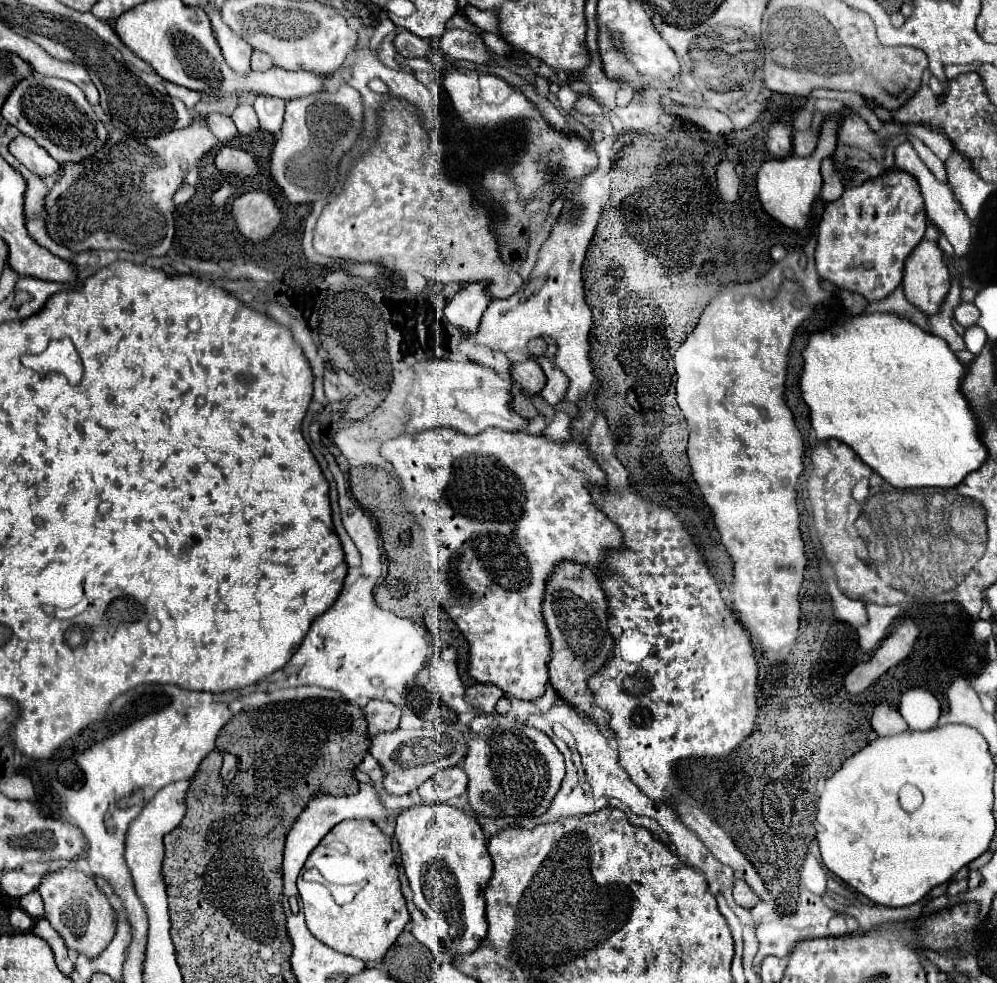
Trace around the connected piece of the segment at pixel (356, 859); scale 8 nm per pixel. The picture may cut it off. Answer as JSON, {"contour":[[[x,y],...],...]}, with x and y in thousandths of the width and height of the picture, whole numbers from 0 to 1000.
{"contour":[[[373,835],[339,837],[319,858],[319,862],[313,866],[313,870],[309,870],[309,876],[303,884],[303,888],[307,888],[311,884],[319,884],[323,888],[323,892],[331,898],[327,902],[321,898],[309,898],[303,892],[299,896],[299,906],[303,913],[303,927],[307,931],[307,941],[309,941],[311,949],[325,961],[337,965],[339,969],[363,976],[369,982],[383,978],[411,935],[409,927],[407,927],[407,917],[405,917],[405,910],[401,904],[391,854],[385,851],[385,847]]]}

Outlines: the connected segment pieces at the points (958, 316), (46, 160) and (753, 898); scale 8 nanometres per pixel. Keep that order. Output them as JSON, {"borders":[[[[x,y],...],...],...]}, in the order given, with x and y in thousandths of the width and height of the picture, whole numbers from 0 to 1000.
{"borders":[[[[963,308],[957,316],[957,325],[963,331],[977,331],[981,327],[981,314],[975,308]]],[[[18,137],[16,141],[12,141],[8,152],[28,174],[38,178],[40,182],[52,180],[60,174],[60,168],[42,150],[32,145],[32,141],[26,137]]],[[[740,894],[740,896],[736,898],[736,915],[738,915],[740,921],[750,923],[750,925],[754,925],[754,923],[760,919],[760,910],[758,910],[758,908],[752,904],[752,900],[750,900],[748,896],[744,896],[744,894]]]]}

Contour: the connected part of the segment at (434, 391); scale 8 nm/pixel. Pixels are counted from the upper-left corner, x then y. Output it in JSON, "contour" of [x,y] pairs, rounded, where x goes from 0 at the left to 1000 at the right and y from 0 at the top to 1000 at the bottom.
{"contour":[[[433,365],[417,379],[407,408],[407,440],[449,434],[467,443],[479,443],[489,434],[524,438],[532,430],[514,414],[514,388],[504,386],[495,375],[479,367]]]}

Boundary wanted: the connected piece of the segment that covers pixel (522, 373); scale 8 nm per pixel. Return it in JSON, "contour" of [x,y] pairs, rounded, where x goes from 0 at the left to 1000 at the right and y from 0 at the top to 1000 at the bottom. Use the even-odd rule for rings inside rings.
{"contour":[[[536,365],[516,369],[514,371],[514,386],[518,390],[522,390],[530,400],[542,400],[548,390],[546,377],[542,375],[542,371]]]}

